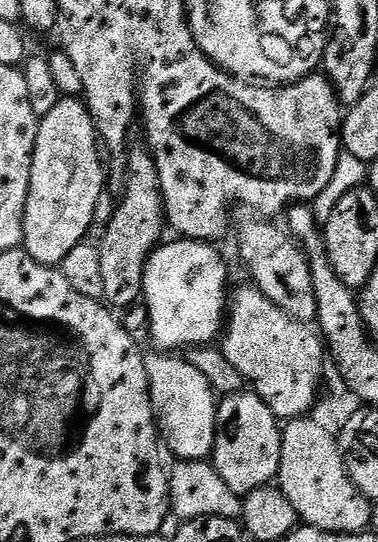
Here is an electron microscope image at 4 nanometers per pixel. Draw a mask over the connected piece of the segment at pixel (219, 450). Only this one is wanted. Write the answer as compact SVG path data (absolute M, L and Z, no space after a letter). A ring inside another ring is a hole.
M244 389L235 395L227 395L218 403L212 466L232 493L245 497L256 489L273 484L278 478L281 452L280 421L253 390Z

